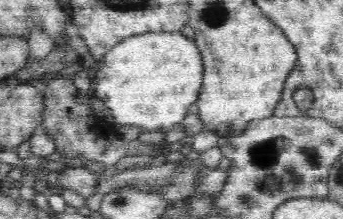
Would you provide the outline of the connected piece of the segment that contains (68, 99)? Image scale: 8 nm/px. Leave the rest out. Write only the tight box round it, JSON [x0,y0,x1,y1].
[31,78,168,169]

